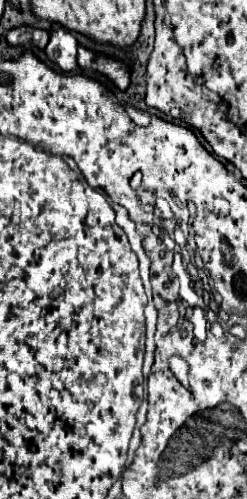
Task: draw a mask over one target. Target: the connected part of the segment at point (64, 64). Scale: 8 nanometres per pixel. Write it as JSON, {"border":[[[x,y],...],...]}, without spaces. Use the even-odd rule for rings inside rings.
{"border":[[[60,28],[50,36],[46,56],[48,60],[56,62],[62,72],[72,72],[76,68],[76,50],[78,50],[76,38],[68,30]]]}

